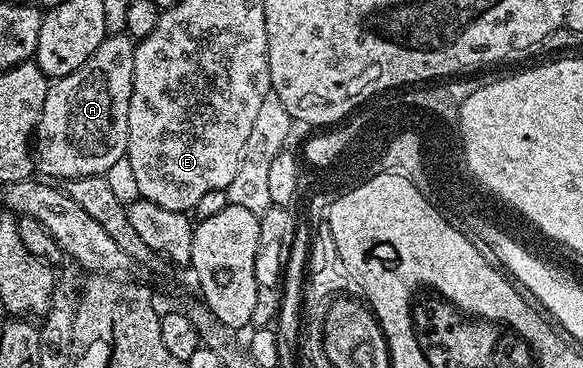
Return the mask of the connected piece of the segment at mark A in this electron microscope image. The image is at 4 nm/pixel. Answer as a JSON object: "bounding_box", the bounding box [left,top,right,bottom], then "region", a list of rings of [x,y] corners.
{"bounding_box":[36,33,135,181],"region":[[[125,33],[107,34],[100,49],[96,49],[94,56],[80,65],[76,73],[68,73],[68,77],[55,79],[47,86],[36,132],[36,171],[39,176],[69,181],[76,177],[105,175],[115,161],[124,158],[128,145],[128,101],[132,101],[134,45],[135,40]]]}

